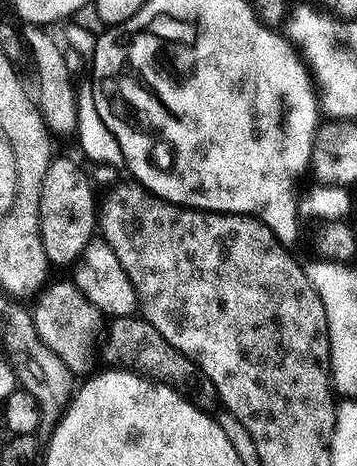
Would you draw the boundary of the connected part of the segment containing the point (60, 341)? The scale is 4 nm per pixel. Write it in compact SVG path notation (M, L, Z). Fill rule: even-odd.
M74 282L54 283L44 287L34 300L35 328L41 341L45 341L45 345L49 345L49 349L53 349L53 353L65 361L72 375L90 376L96 370L95 322L100 322L99 310L75 288Z

